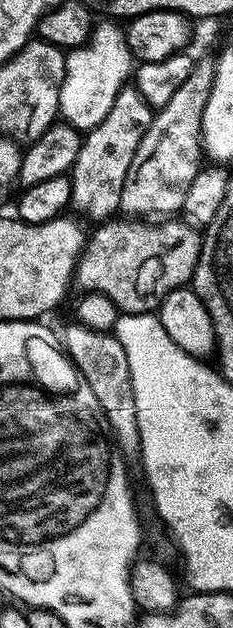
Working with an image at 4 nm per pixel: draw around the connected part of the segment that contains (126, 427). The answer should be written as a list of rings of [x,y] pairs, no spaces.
[[[72,325],[65,331],[63,350],[74,365],[81,370],[81,376],[91,385],[91,393],[99,401],[103,413],[109,422],[109,430],[122,456],[140,456],[141,438],[139,437],[139,421],[135,413],[135,393],[131,385],[131,369],[127,365],[127,353],[123,353],[123,345],[119,345],[116,334],[107,331],[92,331],[80,325]]]

